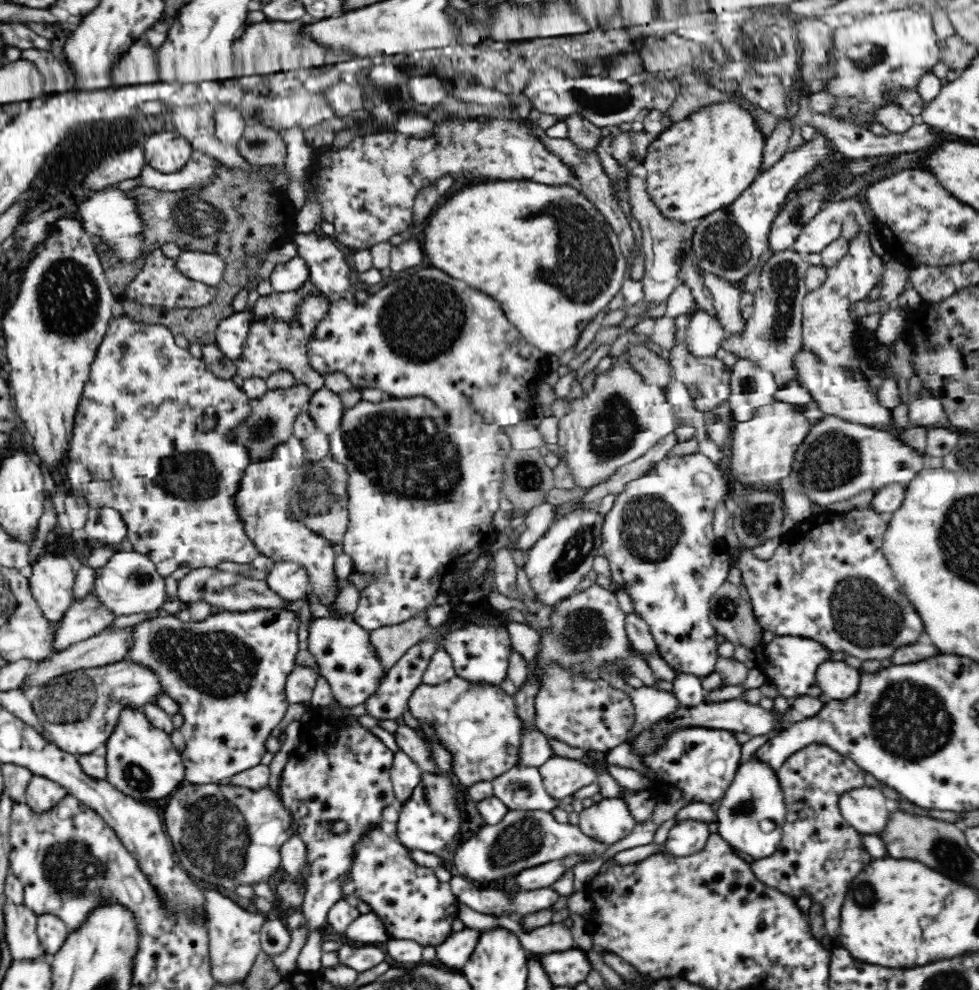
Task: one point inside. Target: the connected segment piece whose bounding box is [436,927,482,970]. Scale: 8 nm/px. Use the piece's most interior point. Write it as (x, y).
(456, 949)

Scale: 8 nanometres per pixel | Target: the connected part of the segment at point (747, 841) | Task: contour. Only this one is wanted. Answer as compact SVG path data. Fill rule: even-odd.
M755 753L750 756L748 762L742 762L736 769L734 780L724 797L719 800L719 805L715 811L717 832L728 843L730 843L738 852L744 853L754 860L767 859L768 856L773 856L778 850L780 841L783 835L783 823L786 820L786 801L784 801L784 790L780 785L777 772L772 769L772 765L763 762ZM762 819L772 820L776 824L776 828L772 832L762 832L760 821Z

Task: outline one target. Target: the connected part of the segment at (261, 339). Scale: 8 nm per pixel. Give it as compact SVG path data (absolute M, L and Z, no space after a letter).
M320 291L306 293L294 310L294 321L283 320L276 316L257 318L250 324L246 340L242 343L242 354L235 360L237 374L246 378L268 378L277 370L288 370L294 374L298 384L306 386L310 391L318 391L325 387L324 376L308 366L307 338L313 334L318 322L327 316L329 303Z

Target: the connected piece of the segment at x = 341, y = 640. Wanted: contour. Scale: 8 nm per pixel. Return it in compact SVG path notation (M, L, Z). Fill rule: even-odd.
M310 618L309 636L305 647L314 653L318 661L318 674L331 686L336 702L342 706L353 707L362 704L368 696L374 694L381 681L382 665L372 654L369 631L358 626L352 619Z

